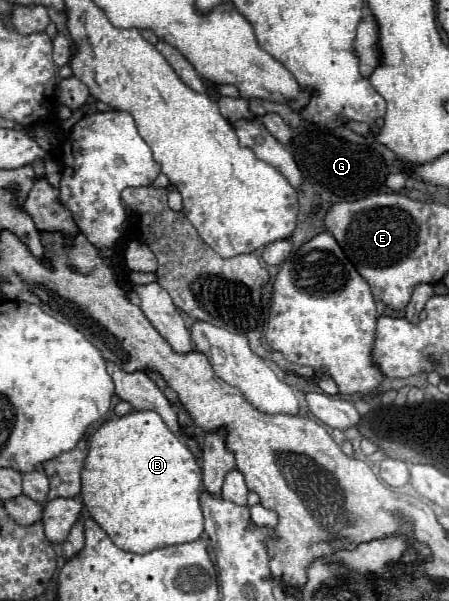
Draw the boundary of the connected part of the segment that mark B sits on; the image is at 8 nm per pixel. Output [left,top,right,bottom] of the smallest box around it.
[81,411,203,553]

